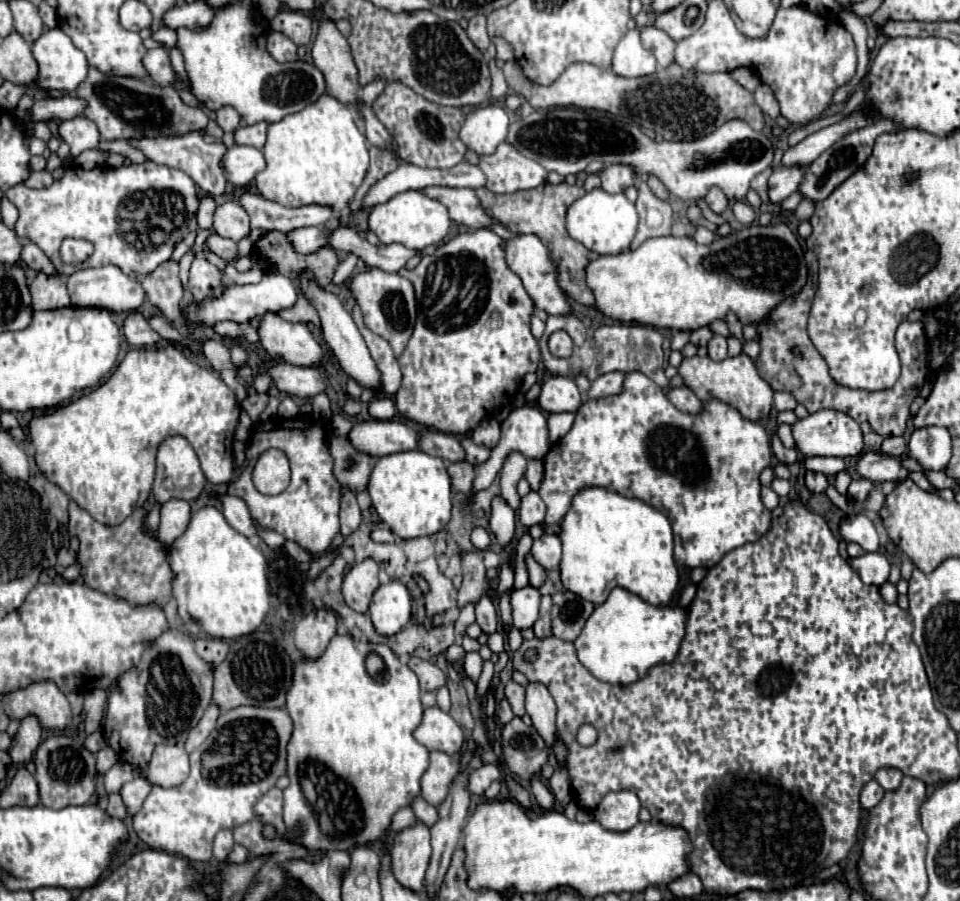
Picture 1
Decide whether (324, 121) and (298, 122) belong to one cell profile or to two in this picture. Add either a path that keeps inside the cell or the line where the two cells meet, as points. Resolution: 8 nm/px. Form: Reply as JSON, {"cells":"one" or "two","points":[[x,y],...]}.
{"cells":"one","points":[[301,132]]}

